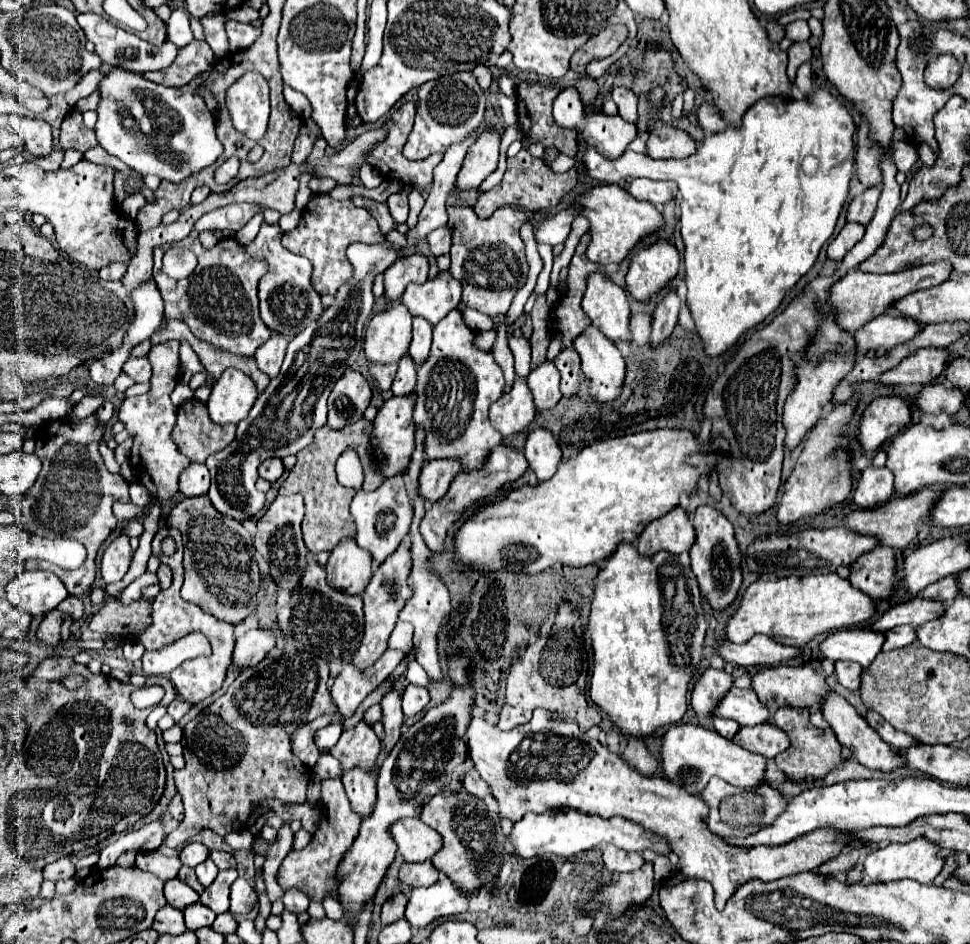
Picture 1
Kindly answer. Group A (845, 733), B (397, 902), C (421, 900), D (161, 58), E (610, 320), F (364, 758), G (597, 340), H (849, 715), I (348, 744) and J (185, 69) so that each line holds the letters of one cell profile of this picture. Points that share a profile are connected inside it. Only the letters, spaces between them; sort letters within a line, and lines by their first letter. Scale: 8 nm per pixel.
A H
B
C
D
E
F I
G
J

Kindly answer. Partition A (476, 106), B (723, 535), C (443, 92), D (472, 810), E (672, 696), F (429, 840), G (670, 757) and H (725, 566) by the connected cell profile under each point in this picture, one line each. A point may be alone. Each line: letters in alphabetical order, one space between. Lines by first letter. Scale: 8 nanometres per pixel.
A C
B H
D
E
F
G

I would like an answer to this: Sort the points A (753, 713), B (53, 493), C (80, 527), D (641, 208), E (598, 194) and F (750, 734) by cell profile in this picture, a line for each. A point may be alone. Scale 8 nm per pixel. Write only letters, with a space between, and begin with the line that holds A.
A
B C
D E
F

